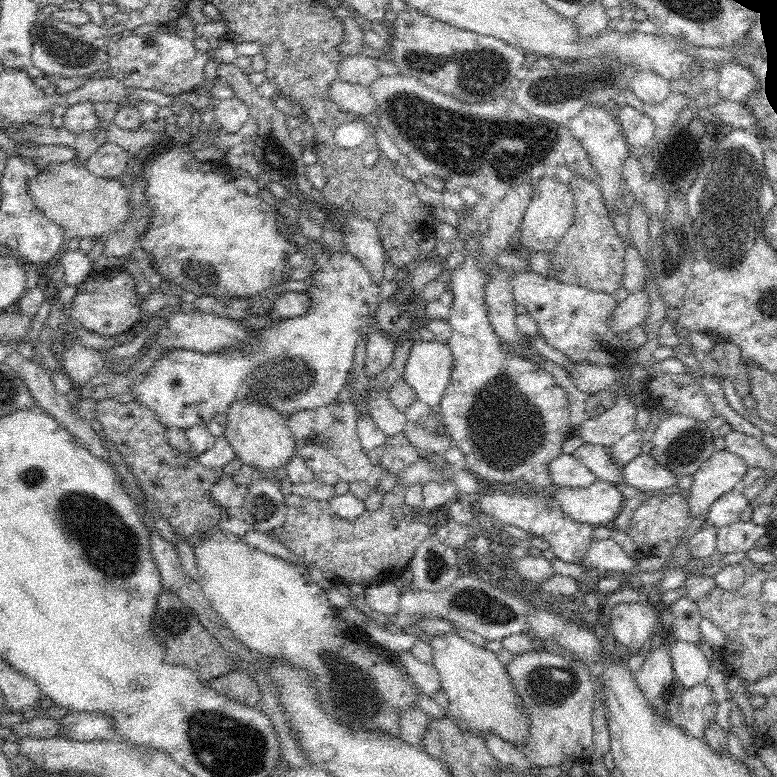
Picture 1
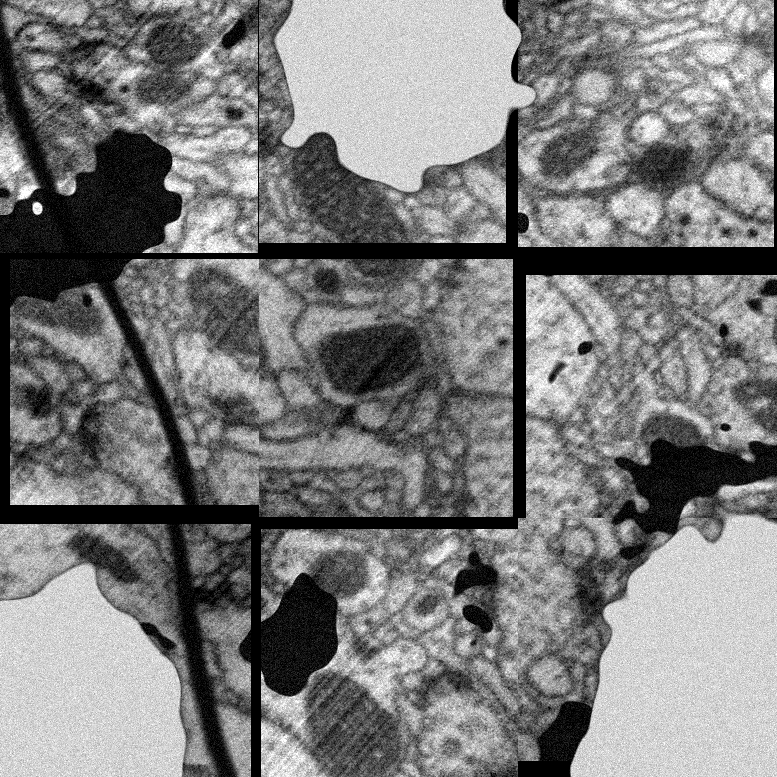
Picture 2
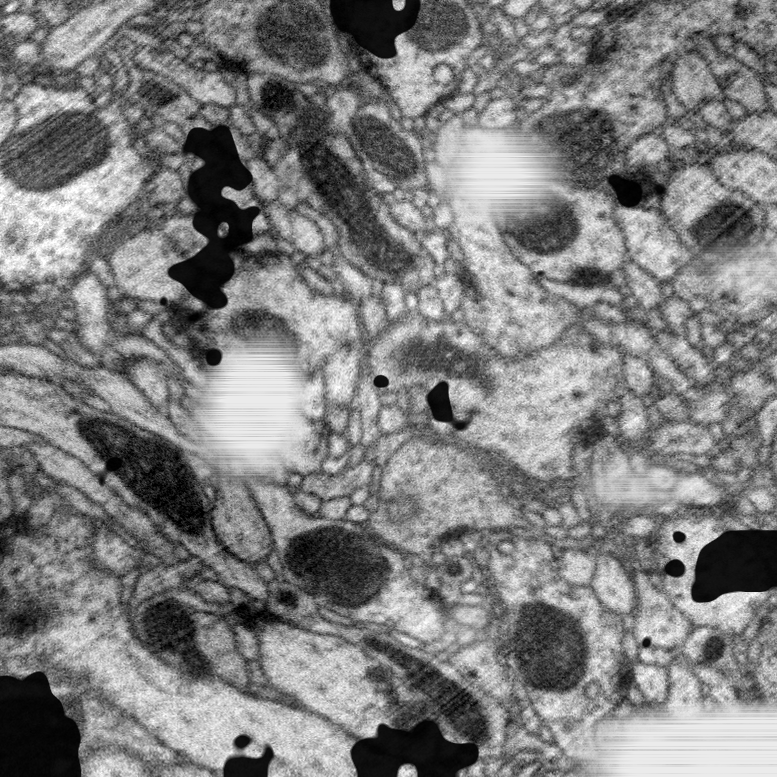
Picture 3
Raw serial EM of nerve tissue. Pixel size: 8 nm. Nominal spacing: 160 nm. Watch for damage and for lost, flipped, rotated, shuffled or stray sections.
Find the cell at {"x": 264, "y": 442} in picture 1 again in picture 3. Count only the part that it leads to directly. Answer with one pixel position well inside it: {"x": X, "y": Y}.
{"x": 239, "y": 525}

